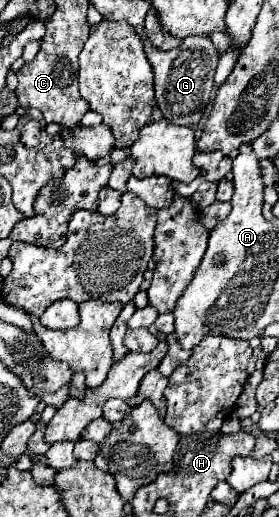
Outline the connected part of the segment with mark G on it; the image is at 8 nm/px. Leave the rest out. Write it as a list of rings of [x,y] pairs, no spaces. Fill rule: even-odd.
[[[191,35],[185,37],[181,45],[171,51],[161,51],[155,49],[151,43],[145,43],[145,51],[155,71],[155,99],[163,117],[167,121],[173,121],[175,125],[185,125],[185,127],[199,125],[211,101],[213,75],[219,61],[219,53],[213,47],[211,39]]]

